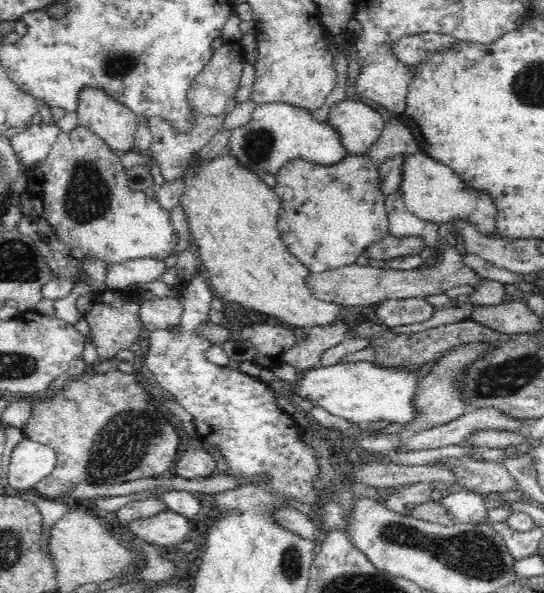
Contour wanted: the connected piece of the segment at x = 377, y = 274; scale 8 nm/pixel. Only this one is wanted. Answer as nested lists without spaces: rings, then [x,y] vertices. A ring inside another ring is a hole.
[[[454,241],[444,247],[439,258],[428,267],[417,267],[409,270],[395,270],[389,267],[377,268],[370,265],[352,264],[321,273],[310,273],[307,285],[315,298],[339,305],[369,306],[389,299],[425,298],[432,294],[441,294],[457,286],[481,285],[482,278],[471,267],[463,263],[463,257],[455,249]]]

